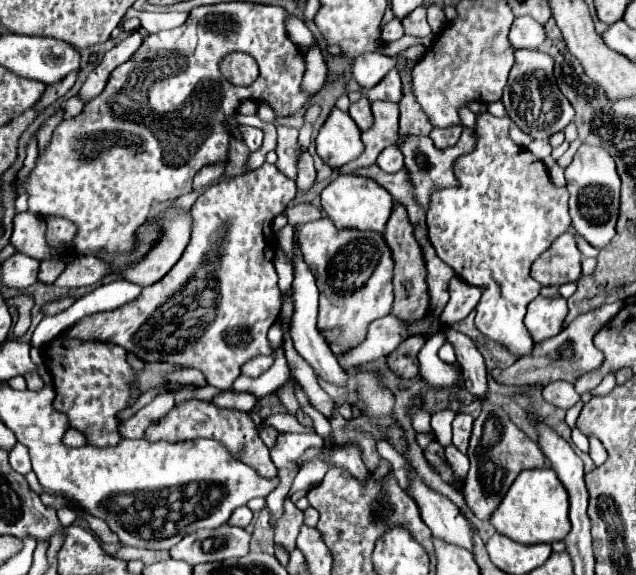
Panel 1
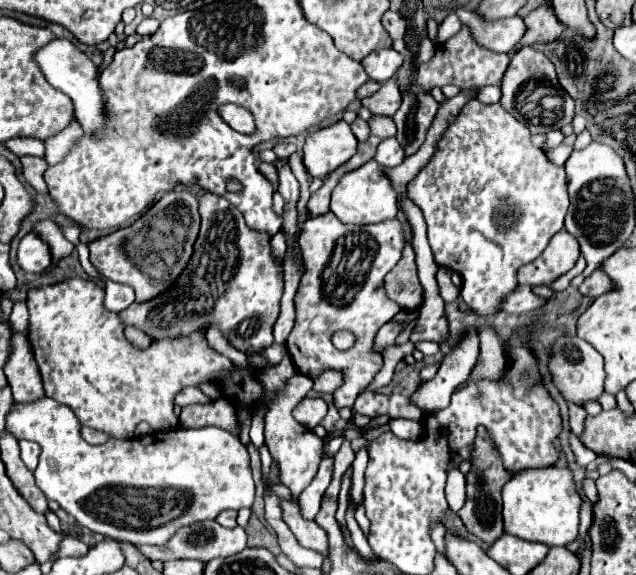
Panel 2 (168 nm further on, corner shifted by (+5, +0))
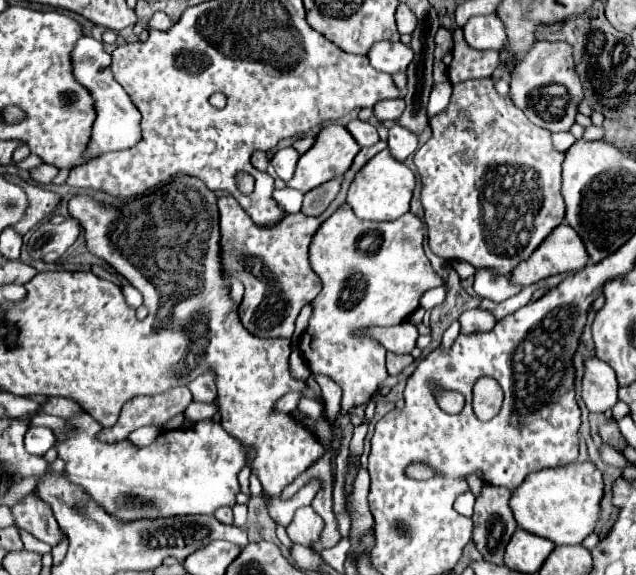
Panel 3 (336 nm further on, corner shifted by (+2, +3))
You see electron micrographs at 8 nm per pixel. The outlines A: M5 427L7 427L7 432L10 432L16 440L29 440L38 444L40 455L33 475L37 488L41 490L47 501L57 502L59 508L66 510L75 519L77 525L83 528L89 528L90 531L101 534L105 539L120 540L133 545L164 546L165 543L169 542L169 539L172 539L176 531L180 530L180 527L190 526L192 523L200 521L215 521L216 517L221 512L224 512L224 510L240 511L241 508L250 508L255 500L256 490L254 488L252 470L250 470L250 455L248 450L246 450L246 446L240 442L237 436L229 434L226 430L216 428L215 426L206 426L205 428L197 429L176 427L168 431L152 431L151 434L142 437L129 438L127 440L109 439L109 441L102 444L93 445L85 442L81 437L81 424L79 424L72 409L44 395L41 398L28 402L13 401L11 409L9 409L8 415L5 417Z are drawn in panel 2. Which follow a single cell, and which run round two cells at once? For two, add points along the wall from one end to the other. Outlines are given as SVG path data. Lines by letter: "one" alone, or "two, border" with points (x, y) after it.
A: one

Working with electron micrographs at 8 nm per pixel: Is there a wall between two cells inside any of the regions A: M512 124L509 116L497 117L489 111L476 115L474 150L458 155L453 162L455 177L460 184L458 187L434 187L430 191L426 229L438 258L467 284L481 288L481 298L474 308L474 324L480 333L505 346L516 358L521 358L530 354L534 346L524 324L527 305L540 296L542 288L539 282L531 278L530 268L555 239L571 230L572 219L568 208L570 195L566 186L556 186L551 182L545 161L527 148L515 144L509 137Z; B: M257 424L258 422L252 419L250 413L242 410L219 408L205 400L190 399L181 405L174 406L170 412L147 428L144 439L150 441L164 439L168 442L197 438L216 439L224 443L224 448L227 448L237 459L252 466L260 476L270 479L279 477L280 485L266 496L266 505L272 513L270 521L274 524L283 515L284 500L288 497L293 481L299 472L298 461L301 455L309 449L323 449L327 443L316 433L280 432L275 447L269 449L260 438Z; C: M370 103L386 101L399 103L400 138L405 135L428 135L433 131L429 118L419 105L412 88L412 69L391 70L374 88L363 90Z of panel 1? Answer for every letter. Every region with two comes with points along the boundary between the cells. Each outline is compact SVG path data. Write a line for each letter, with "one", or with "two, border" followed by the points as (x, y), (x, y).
A: one
B: two, border (270, 449), (270, 459), (276, 468), (278, 476)
C: two, border (399, 71), (401, 97), (398, 102)

